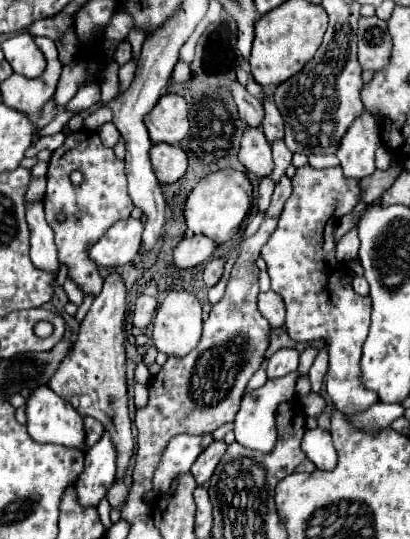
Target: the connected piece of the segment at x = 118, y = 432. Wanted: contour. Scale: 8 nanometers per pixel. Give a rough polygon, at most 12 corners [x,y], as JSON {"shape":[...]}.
{"shape":[[105,278],[51,390],[133,450],[125,284]]}

